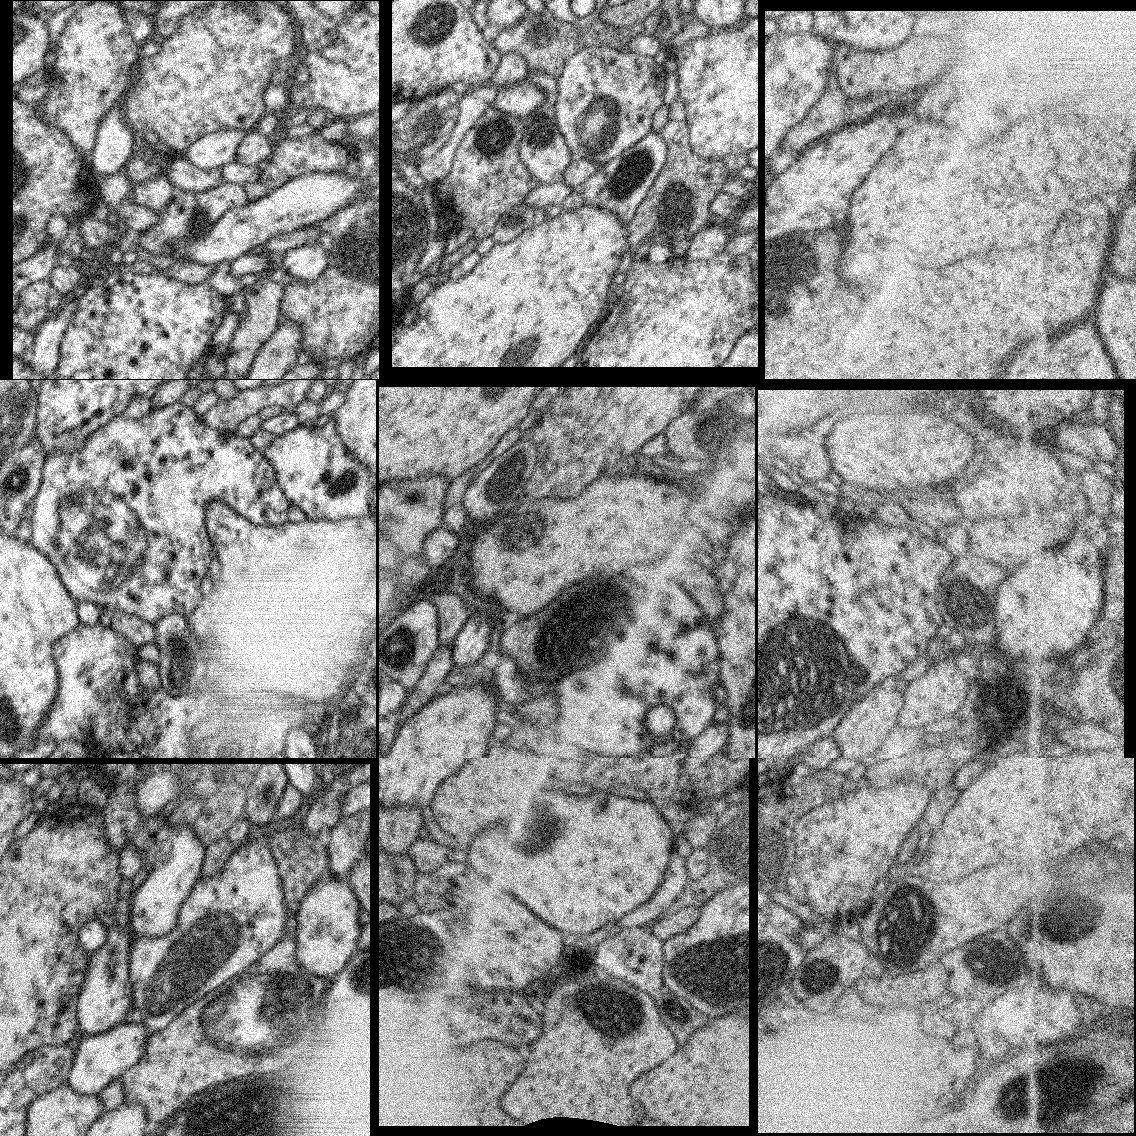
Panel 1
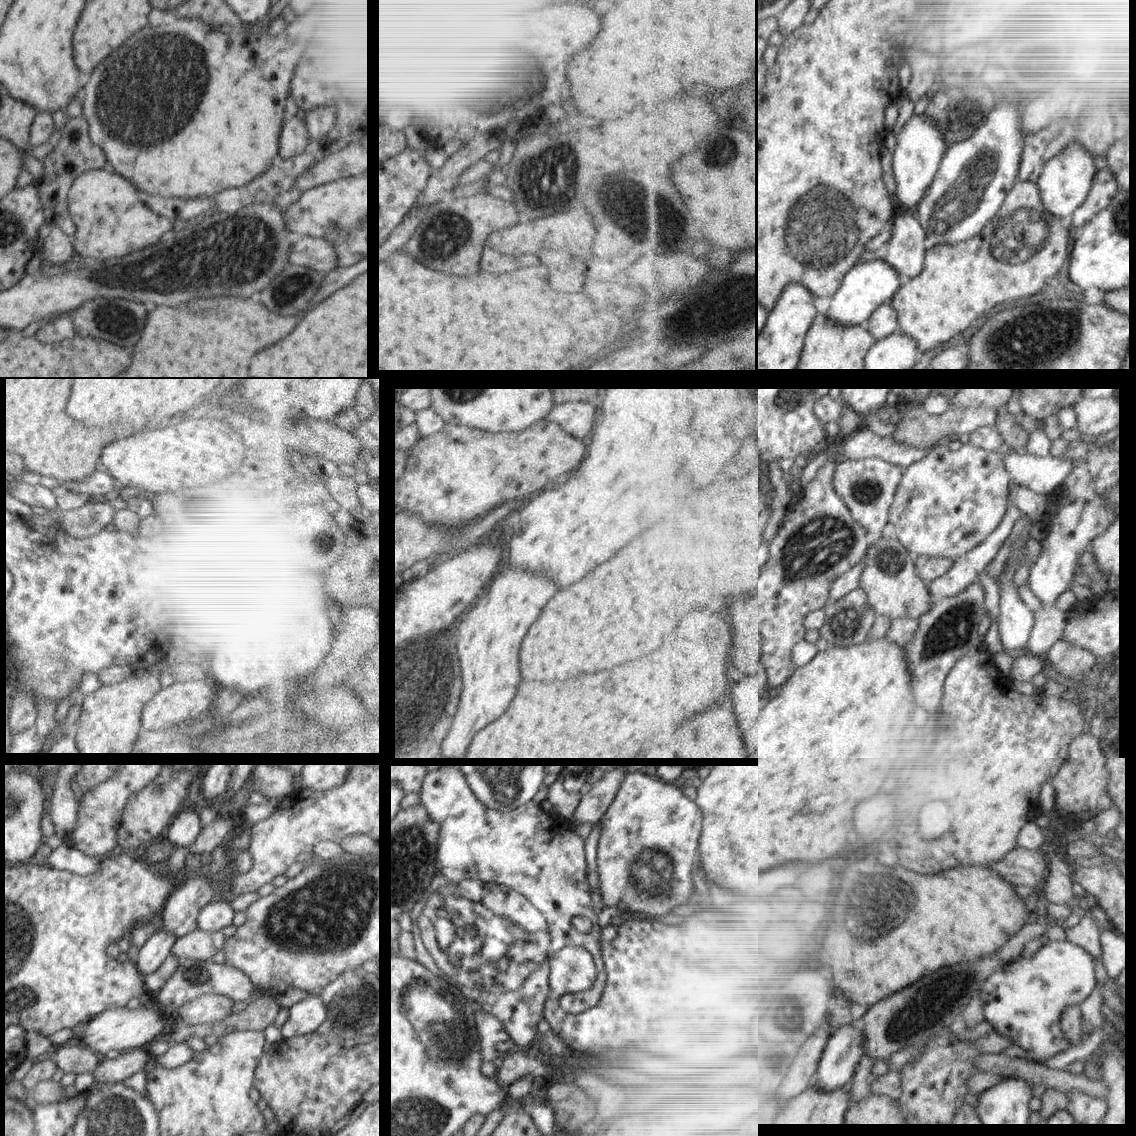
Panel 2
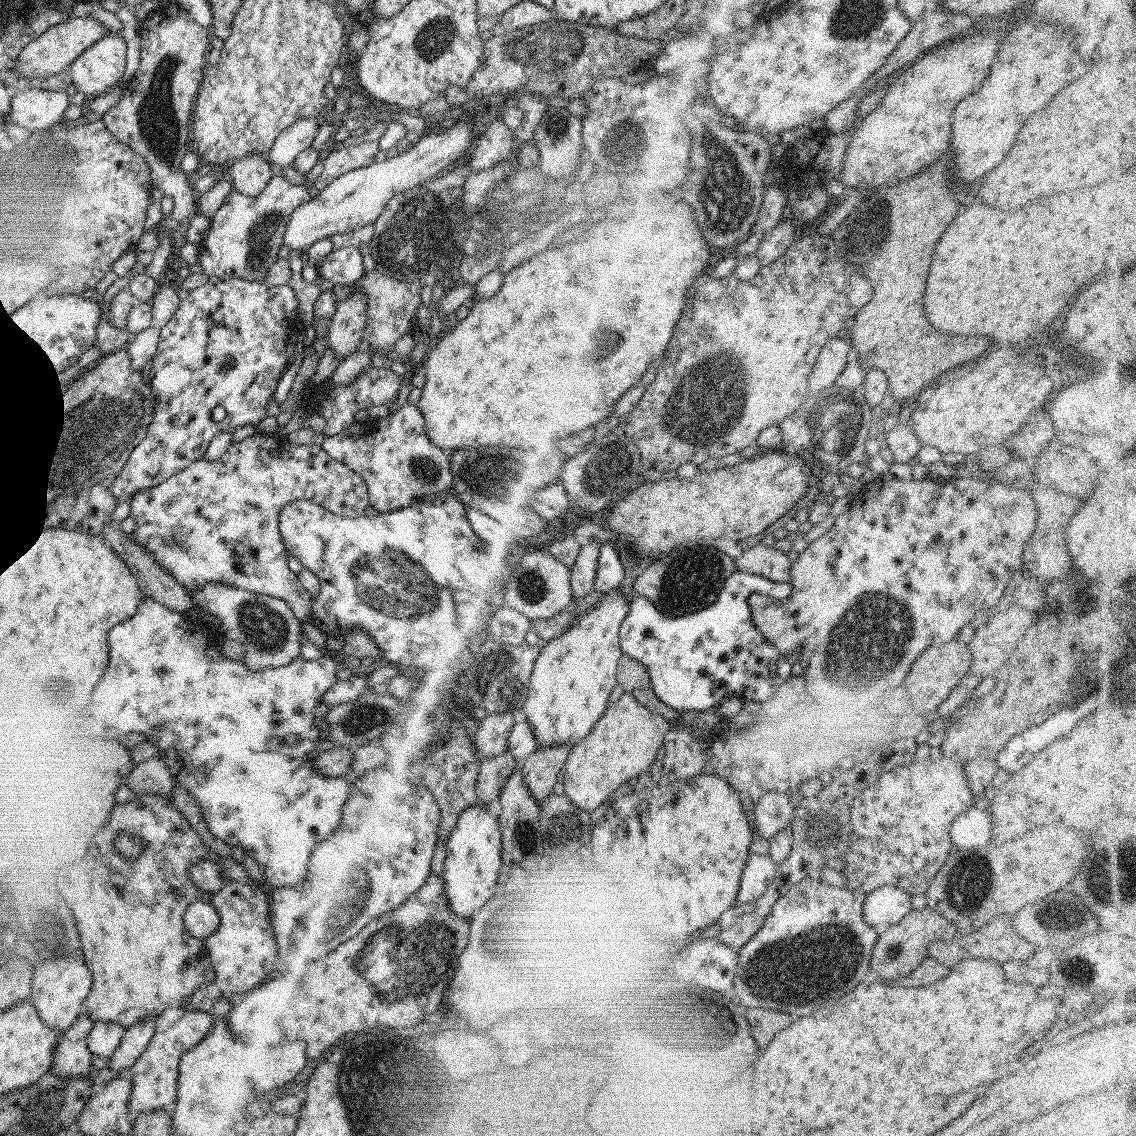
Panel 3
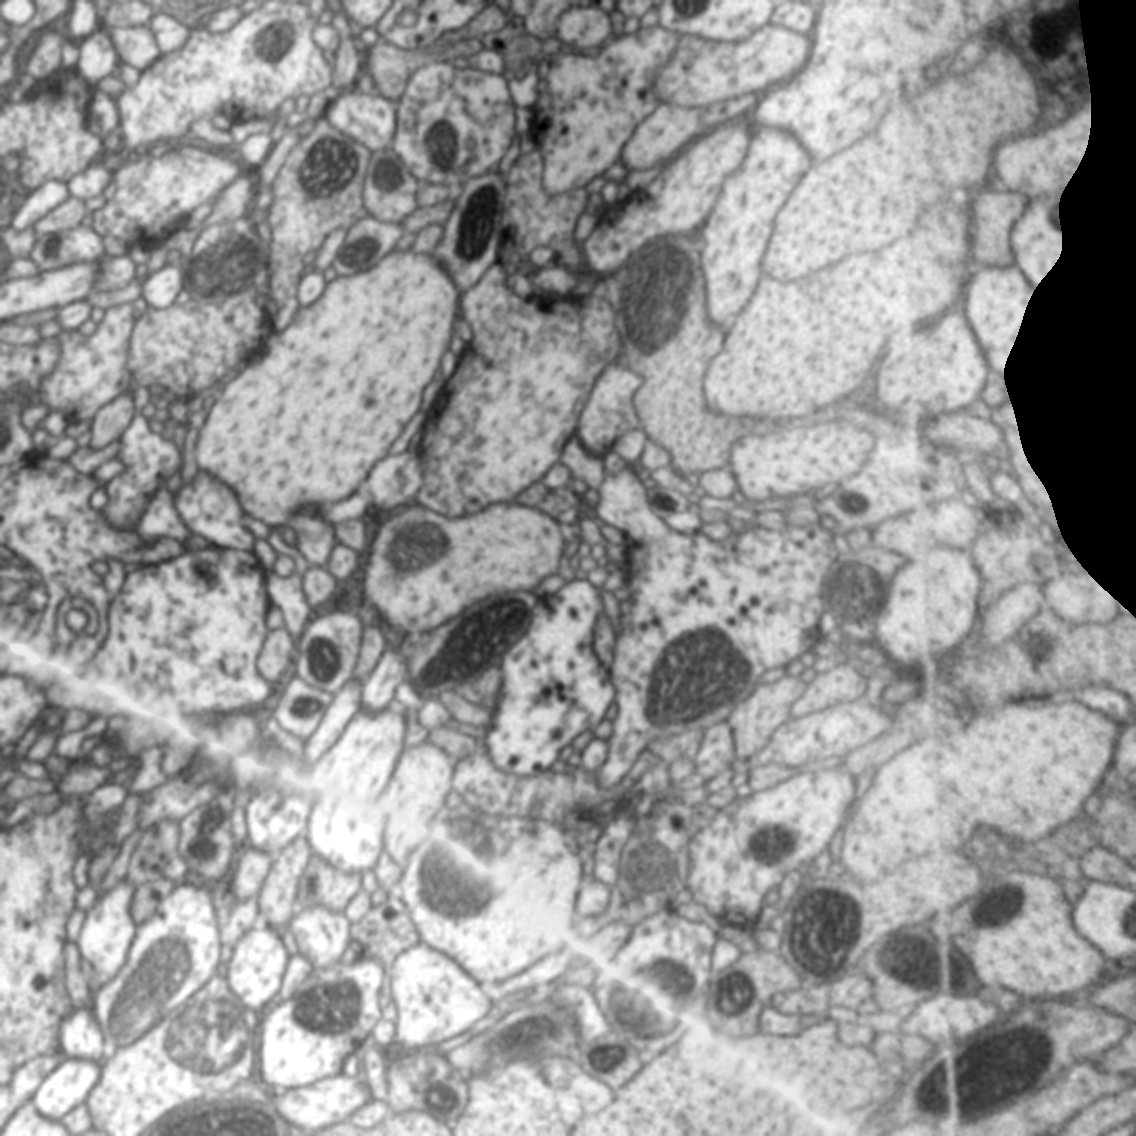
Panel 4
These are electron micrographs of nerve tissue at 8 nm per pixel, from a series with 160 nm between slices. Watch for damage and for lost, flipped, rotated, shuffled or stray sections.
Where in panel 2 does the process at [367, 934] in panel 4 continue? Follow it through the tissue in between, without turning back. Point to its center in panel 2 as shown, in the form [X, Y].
[75, 154]

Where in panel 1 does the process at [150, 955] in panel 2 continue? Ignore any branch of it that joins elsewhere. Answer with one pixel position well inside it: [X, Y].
[213, 151]

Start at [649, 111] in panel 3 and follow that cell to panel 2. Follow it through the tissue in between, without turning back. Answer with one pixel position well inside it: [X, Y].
[946, 504]

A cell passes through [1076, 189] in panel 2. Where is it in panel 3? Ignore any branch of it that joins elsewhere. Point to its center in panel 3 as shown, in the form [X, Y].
[474, 859]

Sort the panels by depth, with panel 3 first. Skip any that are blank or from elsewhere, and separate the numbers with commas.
3, 1, 4, 2

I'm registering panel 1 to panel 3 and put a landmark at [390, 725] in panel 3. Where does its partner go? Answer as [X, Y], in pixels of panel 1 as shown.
[267, 747]

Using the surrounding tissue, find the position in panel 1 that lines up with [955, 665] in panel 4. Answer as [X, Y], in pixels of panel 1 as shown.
[1063, 694]

